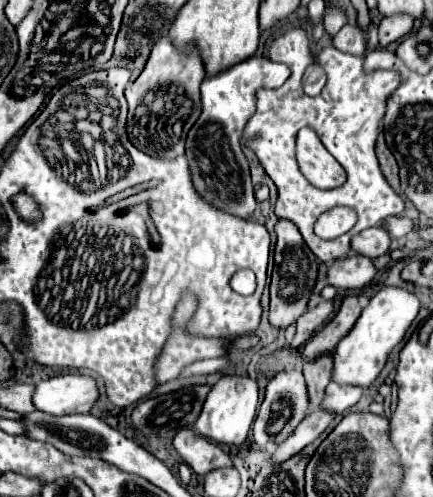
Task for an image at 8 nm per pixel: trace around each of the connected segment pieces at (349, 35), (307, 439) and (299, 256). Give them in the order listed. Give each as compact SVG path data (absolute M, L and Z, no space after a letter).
M346 24L334 37L334 47L346 53L354 53L354 55L364 55L366 51L366 43L362 39L362 31L358 26L350 26Z
M310 411L306 415L304 421L300 421L300 425L292 431L292 435L288 439L284 439L282 443L278 443L276 451L270 455L270 463L278 465L288 461L292 455L300 453L306 445L310 445L316 437L320 437L326 427L332 423L334 415L328 415L328 411Z
M278 219L274 225L274 233L276 233L276 249L274 249L274 271L270 283L270 323L284 329L306 311L306 303L316 283L318 259L306 247L298 227L292 221Z

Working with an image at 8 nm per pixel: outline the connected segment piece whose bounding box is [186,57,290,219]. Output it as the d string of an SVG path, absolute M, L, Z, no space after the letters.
M250 57L246 63L238 63L220 75L206 77L202 83L202 115L190 129L186 139L186 157L192 175L192 185L198 195L214 205L218 211L250 219L258 201L250 181L248 159L242 151L242 133L248 119L256 113L256 91L278 89L290 77L290 69L284 63L276 63L266 57Z

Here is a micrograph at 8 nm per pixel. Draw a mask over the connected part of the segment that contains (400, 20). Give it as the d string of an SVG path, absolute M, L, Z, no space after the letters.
M392 15L392 17L382 17L378 23L378 39L380 47L388 47L390 43L396 43L402 39L406 33L410 33L414 25L414 19L408 19L408 15Z

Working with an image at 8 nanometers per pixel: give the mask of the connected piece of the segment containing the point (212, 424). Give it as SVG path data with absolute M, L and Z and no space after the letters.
M224 375L214 383L212 391L208 393L204 409L196 421L196 433L214 443L240 445L246 439L252 421L256 419L256 407L258 407L258 383L252 377Z

